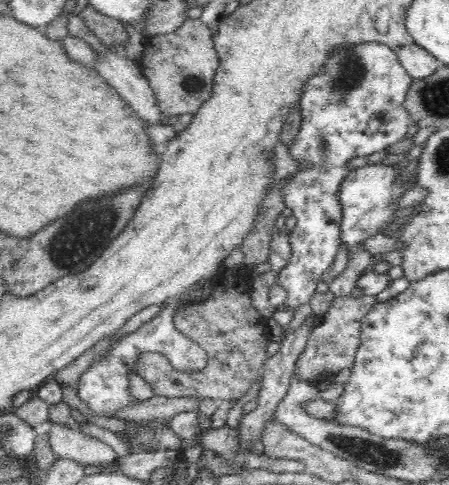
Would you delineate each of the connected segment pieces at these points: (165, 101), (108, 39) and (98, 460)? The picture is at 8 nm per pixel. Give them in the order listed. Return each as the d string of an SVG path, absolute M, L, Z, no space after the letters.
M192 12L176 30L149 36L143 40L143 46L143 55L135 63L149 80L157 105L164 116L195 115L212 94L214 76L220 64L218 53L214 49L213 33L208 25Z
M88 3L79 13L84 23L88 28L106 45L110 48L116 44L123 44L126 42L127 33L124 25L116 18L110 15L98 12L92 5Z
M50 419L42 428L48 433L50 449L58 460L60 458L76 460L81 465L108 464L117 460L117 454L112 447L84 434L79 428L72 429L66 424L56 423Z

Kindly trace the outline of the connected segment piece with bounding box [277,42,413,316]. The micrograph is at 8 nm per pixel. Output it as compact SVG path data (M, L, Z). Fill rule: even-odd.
M367 42L364 44L359 44L356 48L347 48L342 49L339 53L334 53L328 60L327 63L323 66L323 69L316 73L313 77L309 78L309 81L305 84L304 94L300 99L300 111L302 117L302 125L300 126L299 132L295 138L295 141L291 144L290 154L296 160L306 160L311 164L310 168L306 170L298 171L295 174L295 177L285 186L285 191L283 194L283 199L285 205L288 208L292 209L293 215L297 218L297 225L290 230L290 244L291 244L291 257L289 263L286 265L286 268L282 269L282 272L279 272L277 282L280 283L284 290L287 292L287 297L284 302L288 311L293 314L304 304L309 304L312 300L312 296L320 290L323 289L321 284L322 274L330 268L336 254L338 254L338 246L341 242L341 220L343 219L343 206L338 198L338 188L340 188L340 182L344 180L344 176L348 174L348 170L344 167L348 160L352 158L366 157L369 154L374 154L374 152L384 151L389 146L392 146L394 142L398 142L402 137L407 133L410 127L410 117L408 117L408 111L402 107L402 102L406 100L406 92L412 84L413 78L404 71L404 67L400 65L398 57L396 57L396 49L390 48L384 44L378 44L374 42Z

